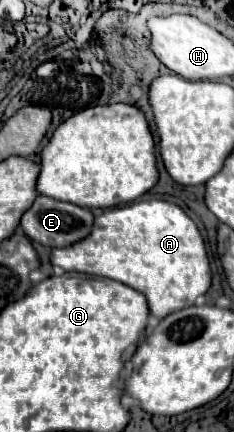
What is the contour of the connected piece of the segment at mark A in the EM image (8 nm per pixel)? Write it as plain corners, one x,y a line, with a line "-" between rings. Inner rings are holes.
163,199
107,209
95,217
89,237
75,245
53,249
51,263
63,271
79,271
121,281
145,293
151,315
157,317
167,317
195,305
197,297
205,295
211,287
209,253
197,223
179,205

